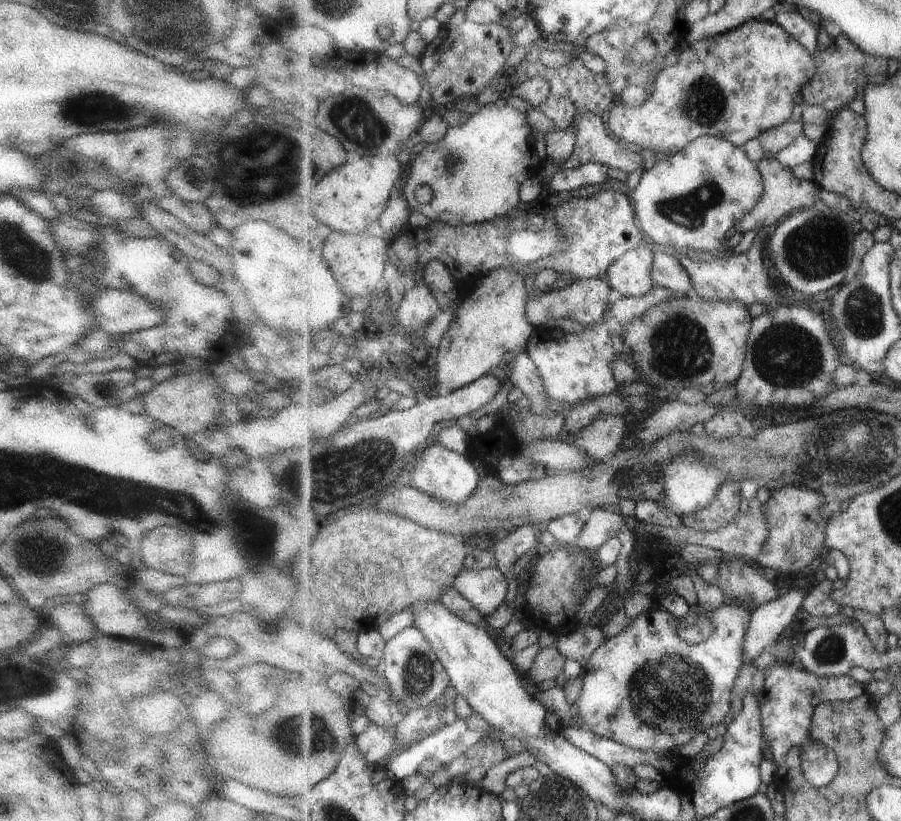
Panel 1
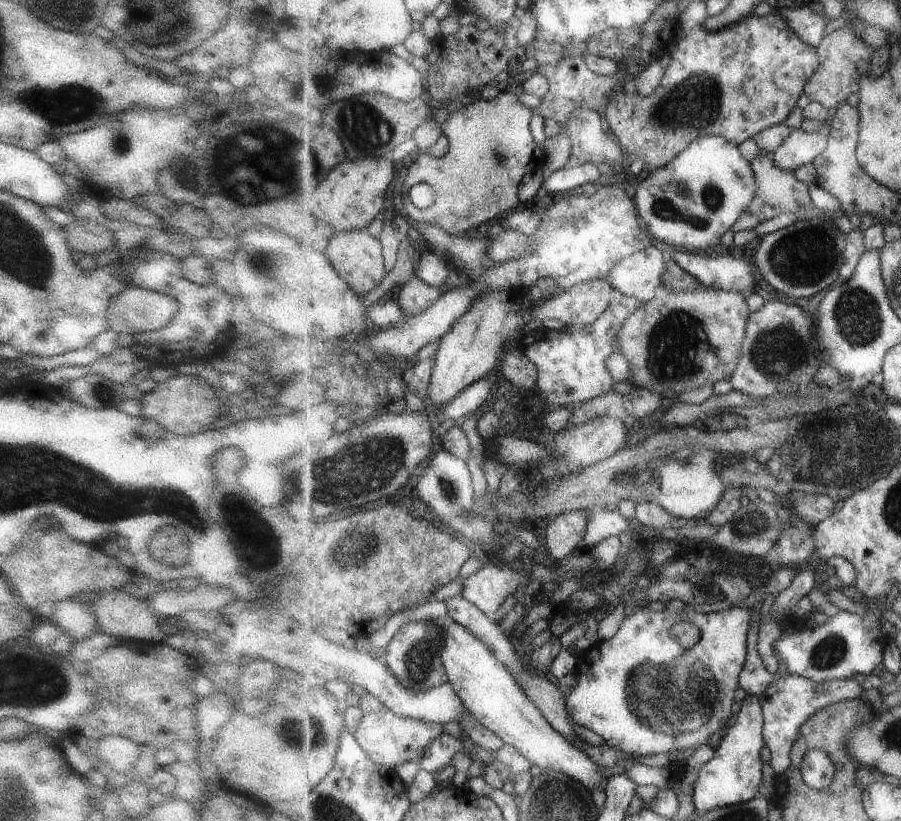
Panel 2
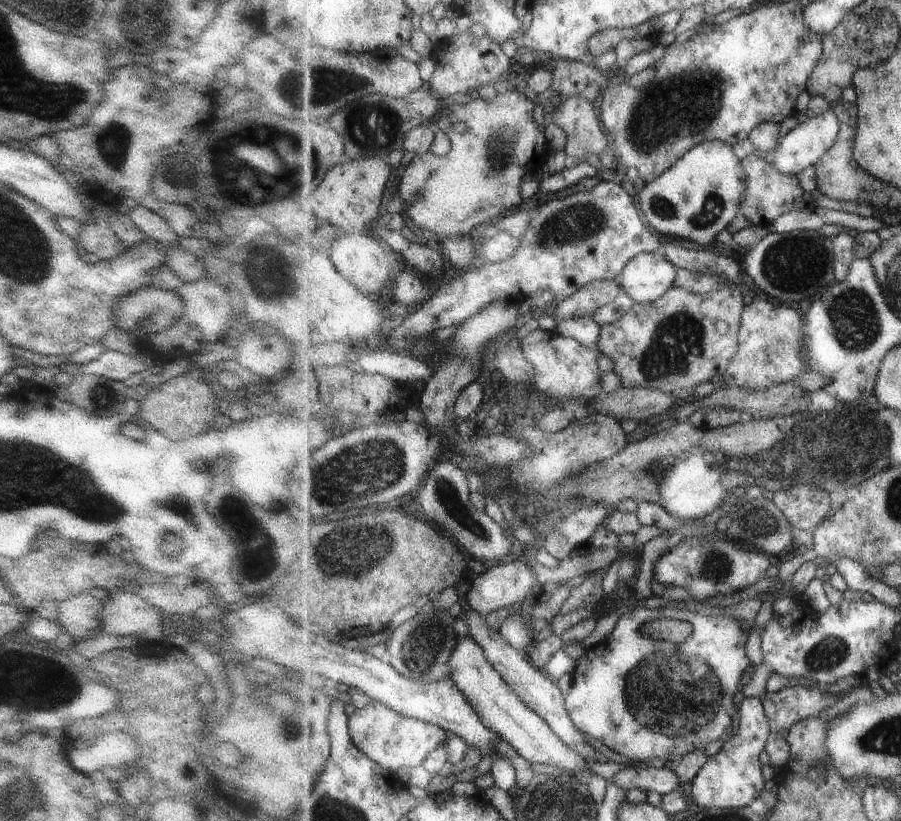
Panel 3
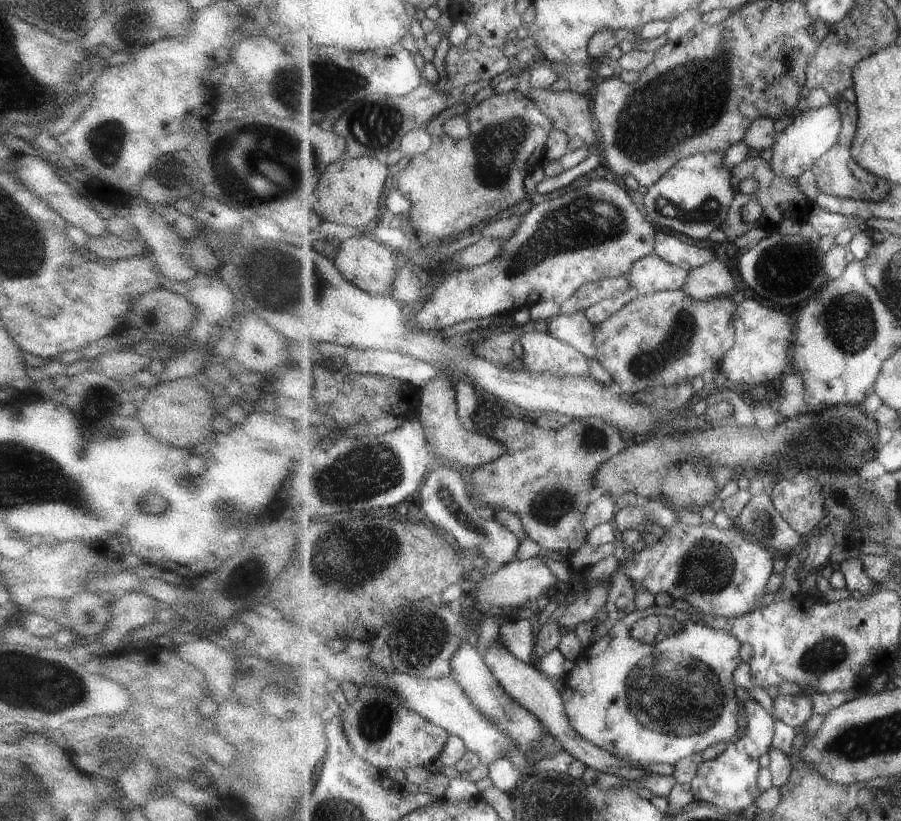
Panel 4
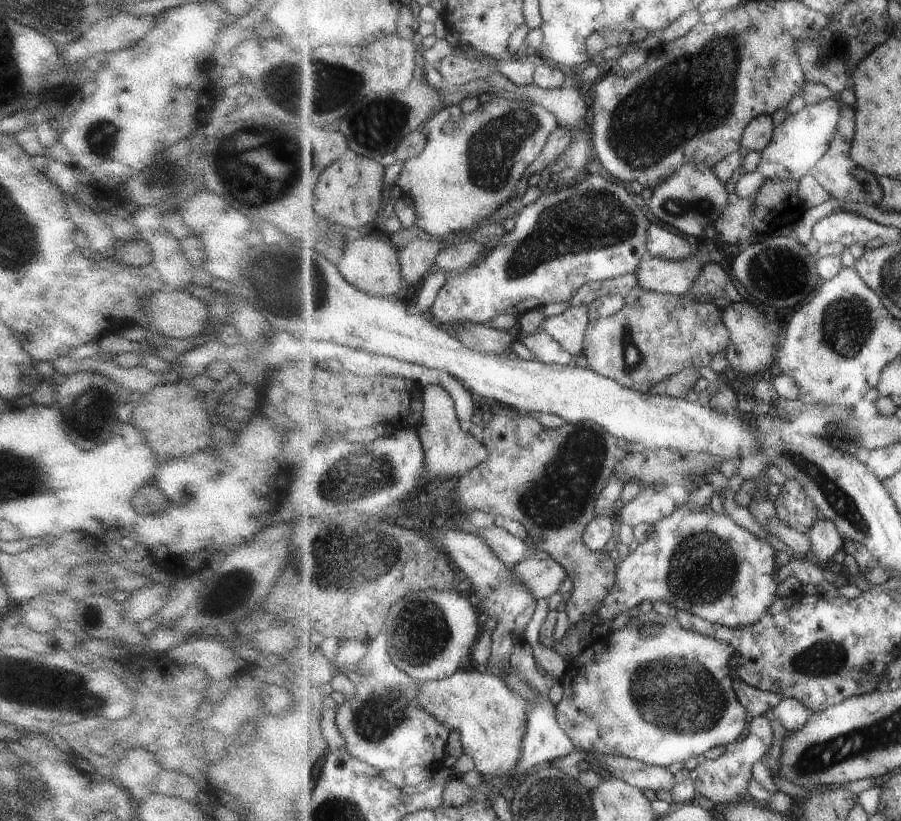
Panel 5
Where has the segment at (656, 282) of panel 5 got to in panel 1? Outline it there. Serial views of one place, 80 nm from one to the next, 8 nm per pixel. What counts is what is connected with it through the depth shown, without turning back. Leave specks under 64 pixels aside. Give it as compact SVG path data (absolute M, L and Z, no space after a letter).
M648 239L637 248L628 250L607 269L605 280L613 290L623 297L634 297L654 288L654 260L659 252L655 252L652 246L659 246L659 243Z

